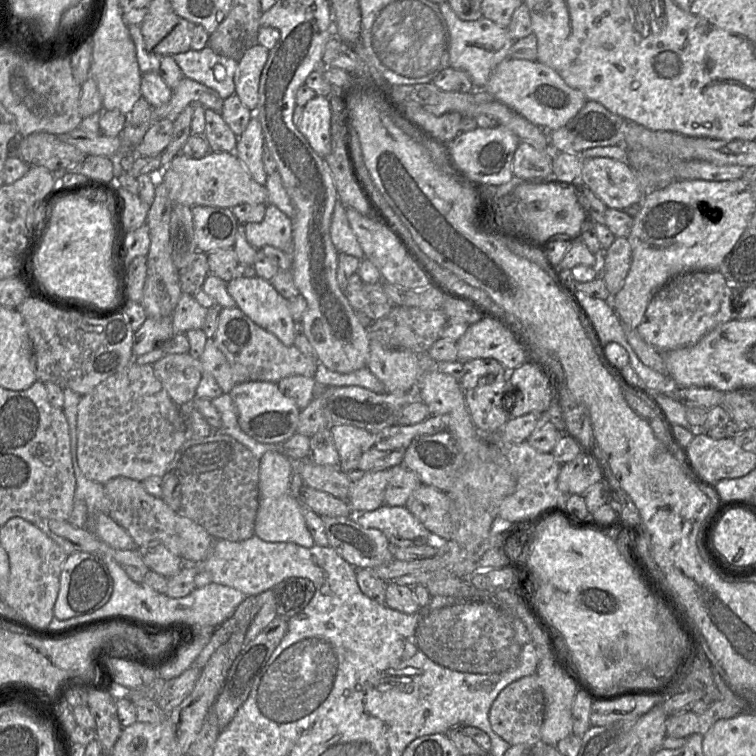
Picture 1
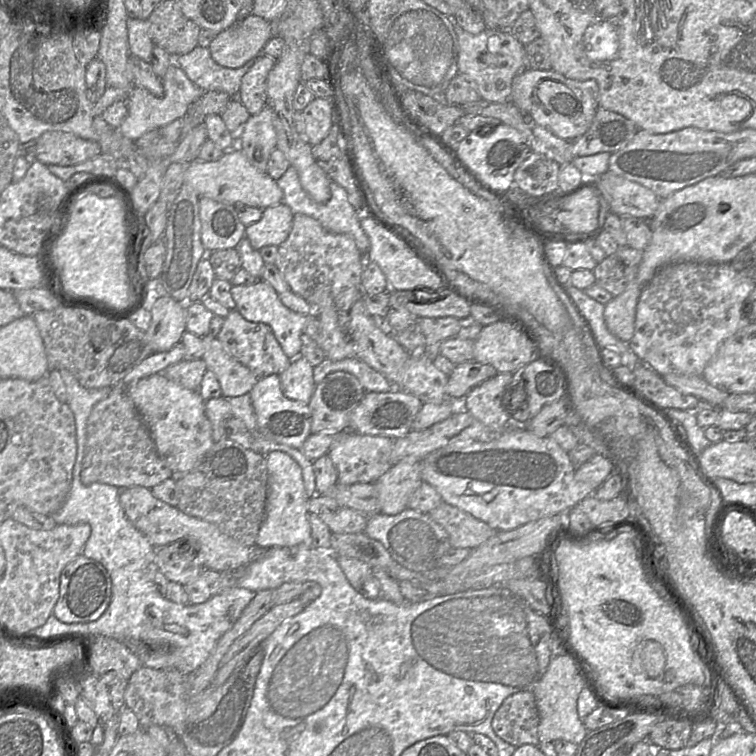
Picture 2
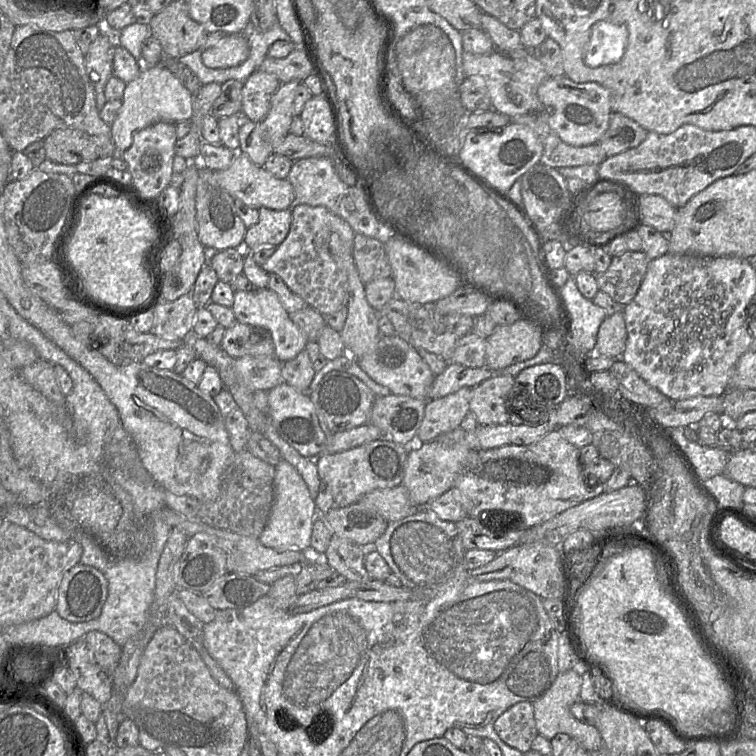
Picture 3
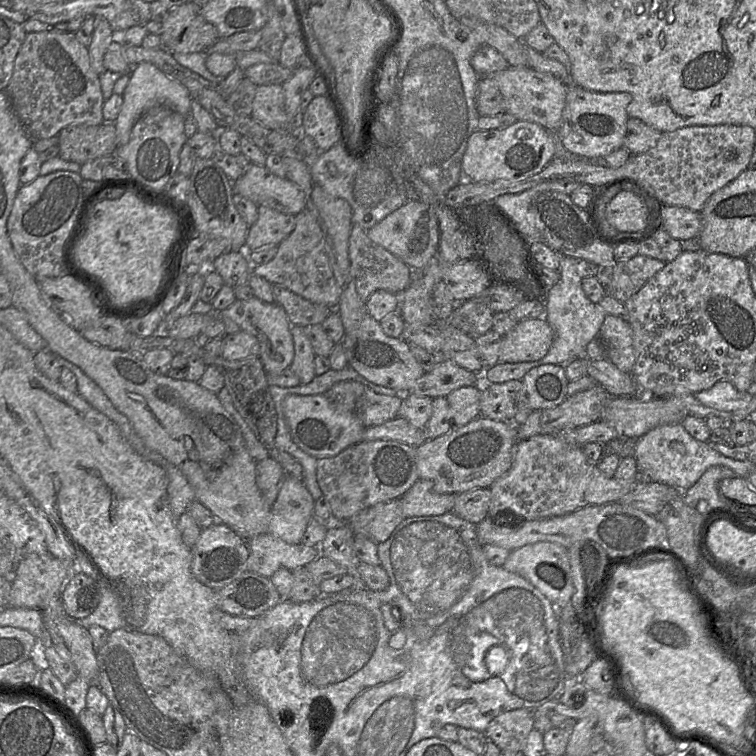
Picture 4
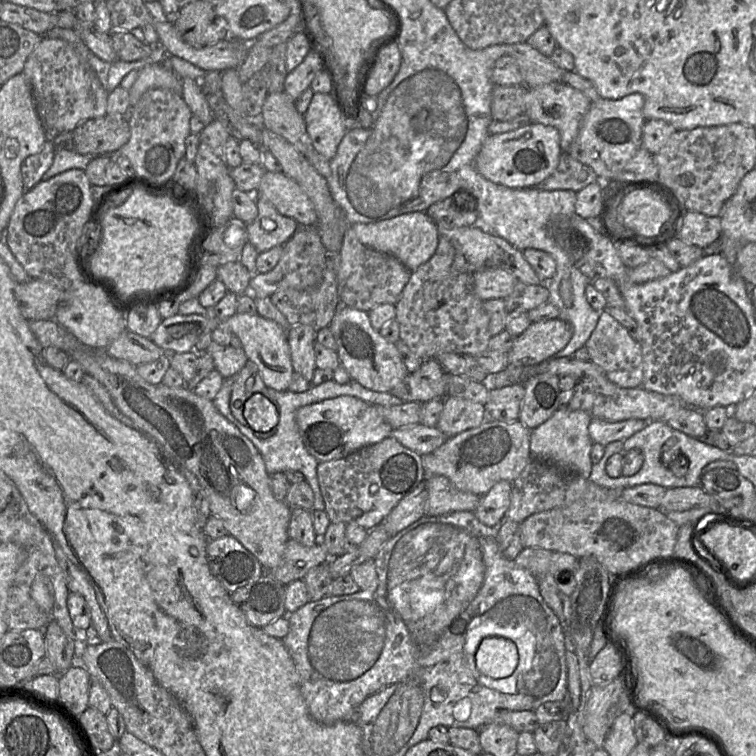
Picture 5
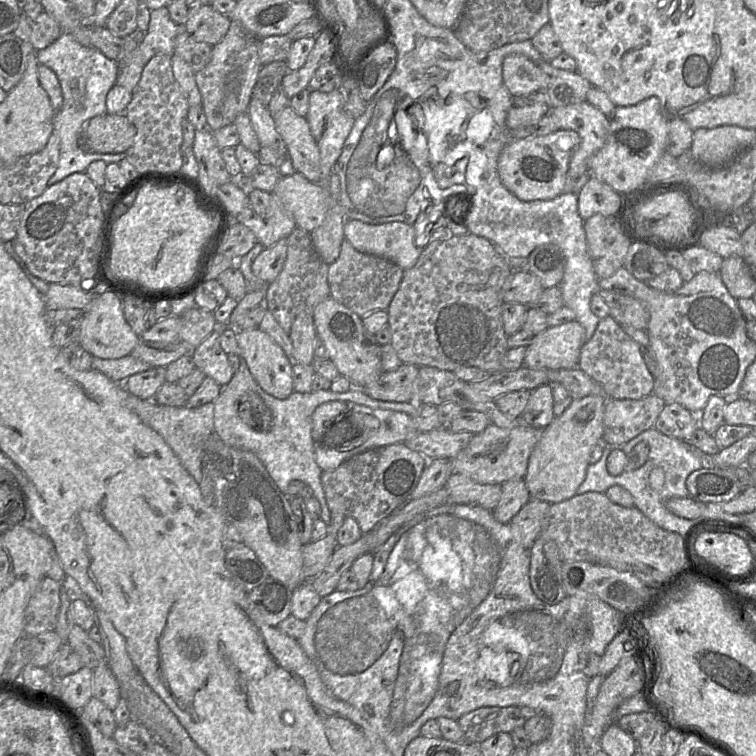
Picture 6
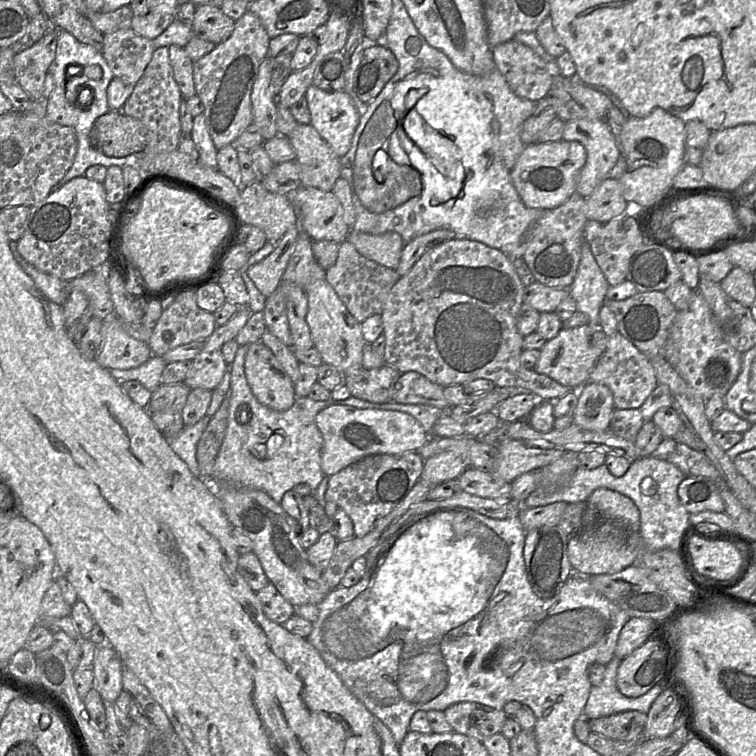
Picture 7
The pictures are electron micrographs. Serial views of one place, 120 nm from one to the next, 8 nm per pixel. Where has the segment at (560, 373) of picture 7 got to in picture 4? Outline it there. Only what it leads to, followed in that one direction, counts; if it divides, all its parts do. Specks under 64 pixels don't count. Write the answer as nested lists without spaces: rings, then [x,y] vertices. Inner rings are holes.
[[[542,318],[519,321],[502,337],[499,362],[517,363],[542,359],[554,340],[554,331]]]

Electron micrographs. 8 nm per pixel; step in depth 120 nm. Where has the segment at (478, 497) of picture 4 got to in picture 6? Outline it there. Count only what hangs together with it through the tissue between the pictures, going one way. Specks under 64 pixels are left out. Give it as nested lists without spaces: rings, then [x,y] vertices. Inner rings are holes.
[[[524,479],[505,482],[501,485],[501,498],[492,514],[498,522],[507,524],[530,500]]]

